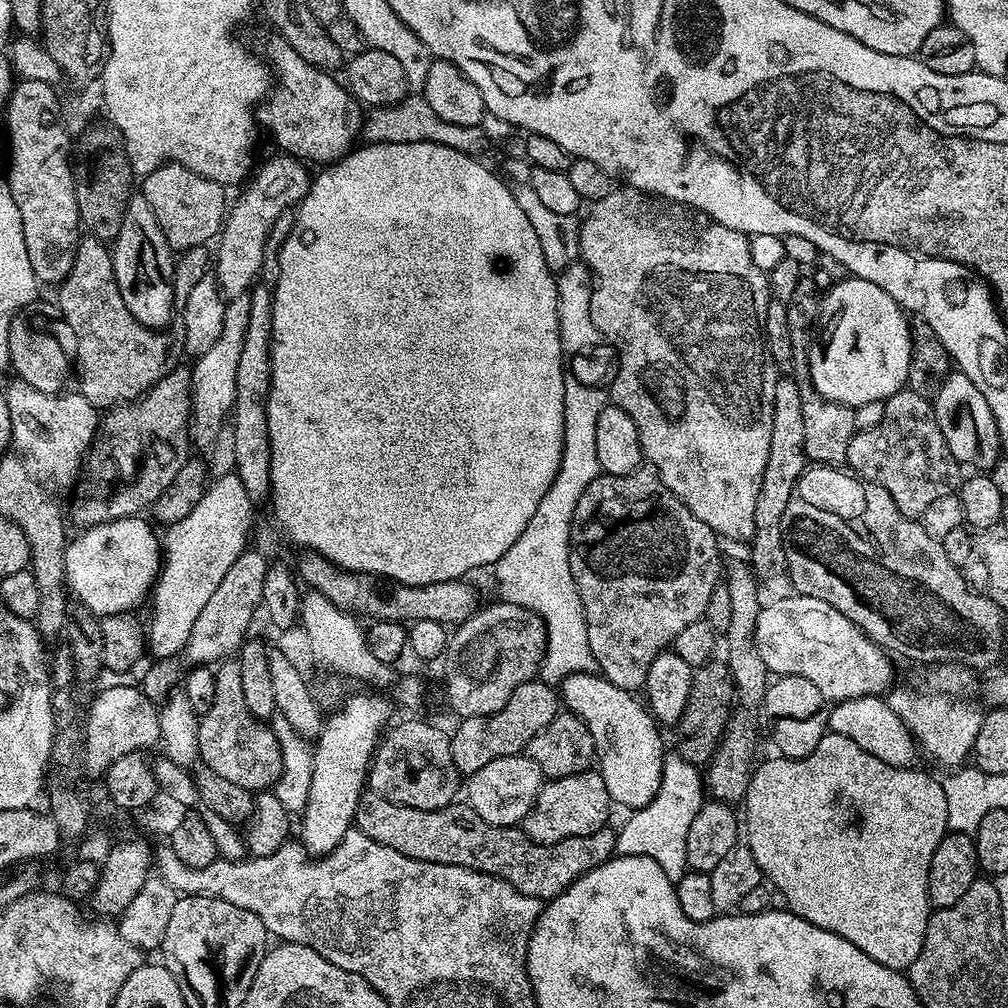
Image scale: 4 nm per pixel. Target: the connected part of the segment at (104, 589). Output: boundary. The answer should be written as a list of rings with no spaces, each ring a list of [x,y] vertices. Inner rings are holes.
[[[134,515],[96,524],[93,528],[83,529],[79,533],[81,536],[77,540],[75,537],[66,547],[66,578],[71,595],[99,618],[113,616],[119,612],[131,613],[136,610],[132,608],[138,607],[143,600],[145,603],[160,574],[161,541],[158,536],[156,540],[155,530],[146,521],[140,519],[144,518]]]

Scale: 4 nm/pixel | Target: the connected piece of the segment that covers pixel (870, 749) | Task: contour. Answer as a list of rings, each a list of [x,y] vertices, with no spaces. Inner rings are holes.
[[[883,695],[850,698],[831,705],[828,713],[828,732],[842,734],[842,738],[850,738],[850,742],[862,746],[866,754],[874,754],[874,758],[882,758],[890,766],[911,768],[917,762],[918,745],[911,730],[894,714],[894,710]]]

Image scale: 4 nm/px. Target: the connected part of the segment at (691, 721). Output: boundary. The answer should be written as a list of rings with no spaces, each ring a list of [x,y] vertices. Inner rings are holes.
[[[708,661],[693,671],[690,698],[686,698],[686,710],[682,710],[682,718],[678,725],[680,731],[678,754],[686,762],[697,766],[707,765],[711,761],[734,711],[736,695],[732,675],[729,674],[727,663],[718,661]]]

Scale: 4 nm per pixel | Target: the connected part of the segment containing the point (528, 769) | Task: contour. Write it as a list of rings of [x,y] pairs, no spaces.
[[[526,754],[494,758],[487,766],[482,766],[474,775],[467,777],[466,796],[467,803],[486,822],[494,826],[510,828],[519,825],[528,817],[528,811],[540,793],[540,787],[546,783],[546,778],[538,766]]]

